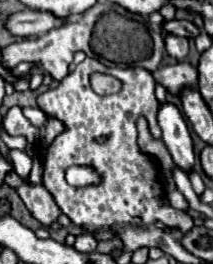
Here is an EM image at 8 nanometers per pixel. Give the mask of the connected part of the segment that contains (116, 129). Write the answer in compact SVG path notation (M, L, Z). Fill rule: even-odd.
M85 58L81 64L75 66L73 72L69 72L57 88L49 88L41 94L37 94L37 106L49 116L49 118L57 118L63 124L63 132L49 144L43 146L41 140L35 142L37 146L37 156L43 162L43 186L49 190L49 194L55 198L59 210L69 216L69 220L75 226L85 226L85 228L99 228L99 226L143 226L143 228L151 228L155 222L163 222L165 226L175 226L179 228L179 234L185 234L191 226L193 226L193 218L185 212L185 210L177 210L169 204L167 200L167 190L165 190L165 182L161 178L159 172L159 162L155 156L141 152L139 142L137 142L137 128L135 128L135 120L139 114L143 114L149 122L149 132L153 138L161 138L161 130L157 124L157 108L159 102L155 98L155 80L151 76L151 72L143 70L143 68L119 68L119 66L105 66L99 58ZM91 72L105 72L105 74L113 74L123 82L123 90L119 94L111 94L111 96L97 96L91 86L89 86L89 74ZM107 136L107 142L99 142L97 138ZM75 164L91 164L101 176L103 182L99 186L83 186L83 188L75 188L71 184L67 184L65 180L65 170L69 166Z

